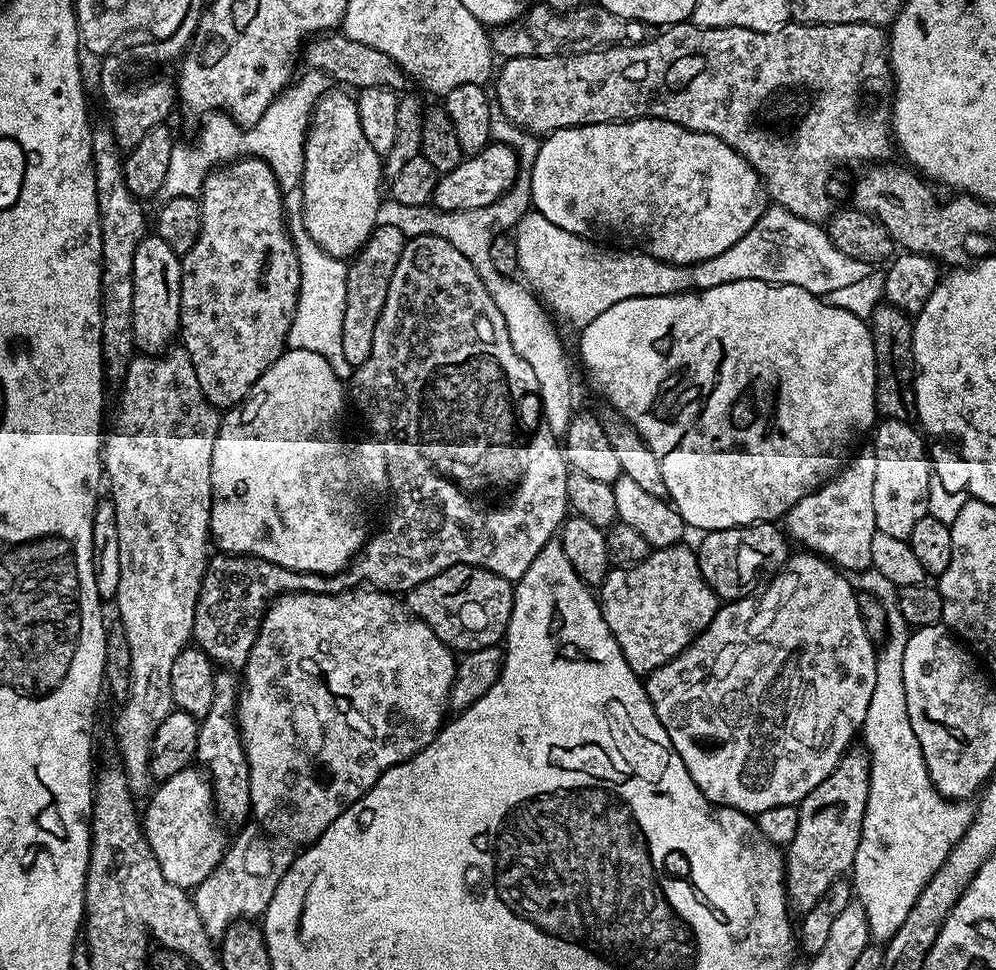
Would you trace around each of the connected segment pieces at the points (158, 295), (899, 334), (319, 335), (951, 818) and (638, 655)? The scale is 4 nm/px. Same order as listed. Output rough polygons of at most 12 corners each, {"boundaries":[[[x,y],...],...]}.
{"boundaries":[[[134,250],[132,342],[163,353],[180,330],[180,257]],[[884,302],[870,331],[876,411],[916,415],[911,315]],[[303,187],[285,188],[284,222],[300,293],[287,347],[322,354],[340,380],[348,264],[304,221]],[[889,611],[862,744],[872,769],[850,883],[887,941],[960,841],[902,682]],[[681,542],[613,567],[600,613],[630,670],[658,670],[720,597]]]}

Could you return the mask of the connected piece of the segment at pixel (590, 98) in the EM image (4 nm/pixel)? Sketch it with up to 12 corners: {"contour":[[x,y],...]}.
{"contour":[[685,22],[510,58],[503,119],[669,120],[833,215],[894,152],[878,24]]}

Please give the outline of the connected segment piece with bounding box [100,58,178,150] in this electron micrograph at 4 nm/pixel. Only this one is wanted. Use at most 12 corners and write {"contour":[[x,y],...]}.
{"contour":[[112,58],[100,96],[118,146],[138,146],[177,107],[169,80],[123,84]]}

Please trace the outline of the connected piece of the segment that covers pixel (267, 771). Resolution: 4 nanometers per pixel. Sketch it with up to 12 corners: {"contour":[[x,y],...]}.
{"contour":[[286,592],[236,705],[255,823],[317,840],[450,712],[391,592]]}

